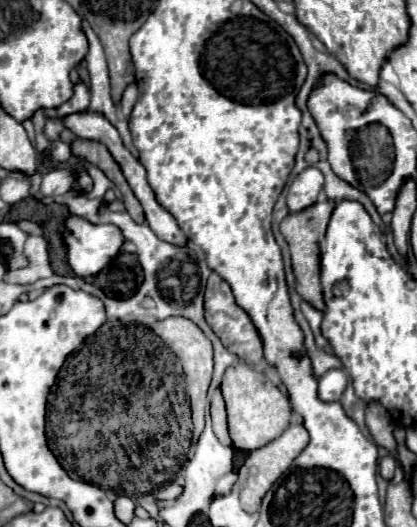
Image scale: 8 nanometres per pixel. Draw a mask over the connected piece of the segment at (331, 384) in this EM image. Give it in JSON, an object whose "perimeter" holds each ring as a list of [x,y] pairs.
{"perimeter":[[[331,369],[319,377],[319,399],[321,401],[339,401],[347,385],[347,373],[343,369]]]}

